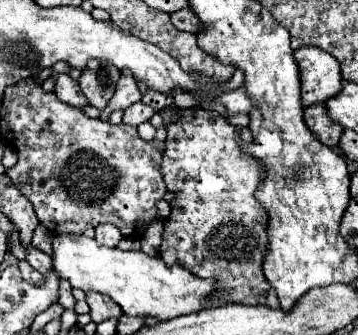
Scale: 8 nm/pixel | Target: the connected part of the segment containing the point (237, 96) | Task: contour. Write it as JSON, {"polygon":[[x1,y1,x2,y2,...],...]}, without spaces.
{"polygon":[[244,86,238,88,238,90,232,90,232,92,222,92,222,96,216,98,216,102,224,104,226,110,228,110,230,114,236,114,236,112,244,112,244,114,248,114,250,108,252,108,250,98,246,98]]}

